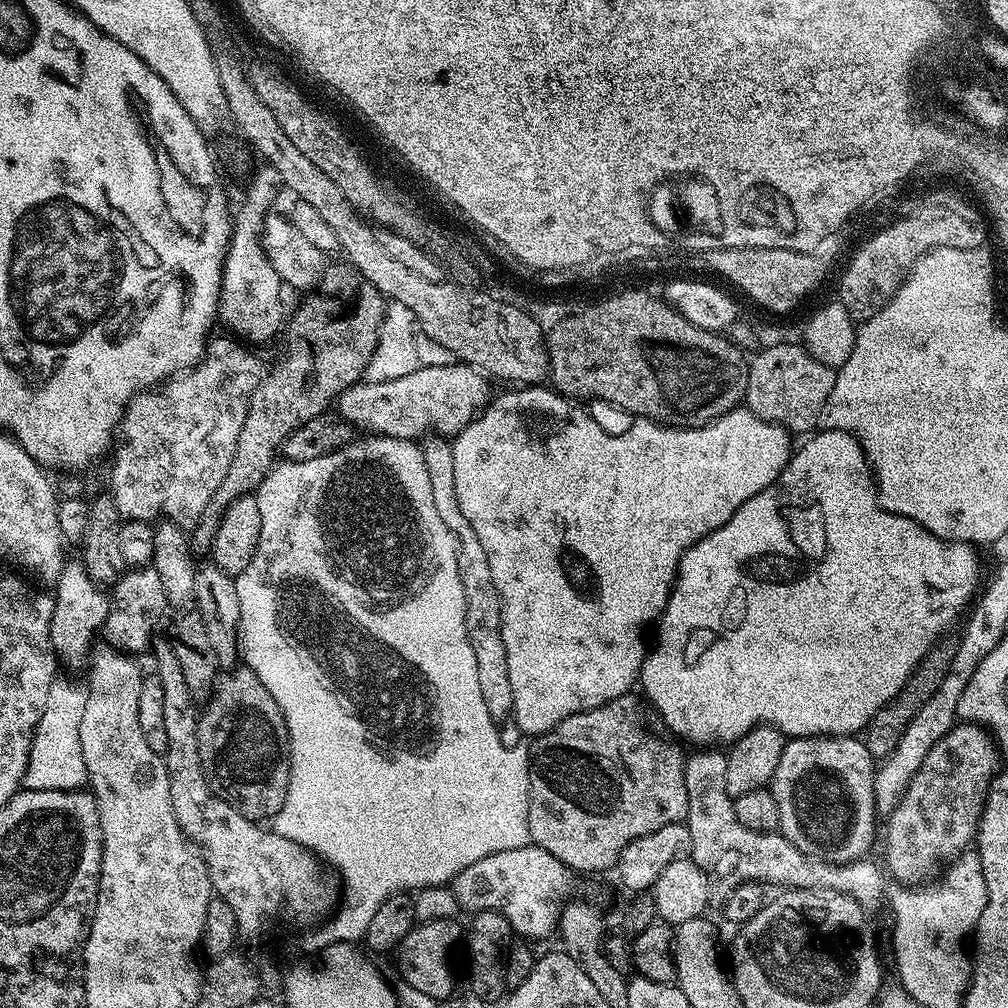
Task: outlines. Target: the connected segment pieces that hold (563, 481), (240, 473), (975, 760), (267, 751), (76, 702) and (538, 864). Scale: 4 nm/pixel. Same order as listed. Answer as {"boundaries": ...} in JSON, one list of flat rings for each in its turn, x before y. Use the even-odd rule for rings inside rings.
{"boundaries":[[[516,386,511,390,513,392,504,392,501,396,493,395,488,407,457,434,451,441,451,446,452,453,454,454,454,486,458,490,458,506,462,506,462,514,466,514,467,520,470,521,470,526,474,526,474,534,478,534,478,539,482,541,482,550,486,550,486,559,490,562,490,574,494,574,494,586,498,586,498,594,500,595,500,605,502,606,502,618,500,619,502,642,506,645,506,666,510,669,510,690,514,690,514,706,512,707,511,719,518,725,525,737,535,738,544,732,549,732,554,726,558,726,558,722,562,722,567,716,573,716,576,712,585,712,591,708,597,708,614,698,627,696,633,691,634,685,640,679,640,671,644,665,644,657,646,655,644,631,648,627,651,629,659,621,660,613,664,611,668,601,668,595,672,593,672,585,676,583,676,571,680,569,680,560,684,556,684,551,690,546,694,546,706,534,721,528,736,513,738,506,742,506,742,502,754,498,754,494,766,490,766,486,773,484,778,478,778,474,782,474,782,470,788,465,788,460,792,457,794,451,794,443,792,444,793,437,787,430,780,428,777,424,771,424,762,418,758,418,744,406,733,408,726,415,719,416,714,422,703,424,700,428,670,428,667,424,656,424,652,420,636,418,633,419,630,430,624,434,614,434,611,436,608,433,604,433,602,427,594,422,594,418,591,417,588,410,585,410,583,407,582,409,575,408,572,405,575,403,569,402,551,387]],[[364,282,359,286,361,288,356,294,352,290,346,294,350,300,357,296,353,304,343,304,328,296,316,296,293,314,292,321,290,316,286,324,288,337,284,340,284,357,265,371,260,385,254,390,230,470,191,529,193,553,211,553,224,513,243,496,253,495,260,483,272,473,286,440,306,422,323,417,327,413,324,411,331,409,334,401,351,384,361,383,378,346,386,301,373,284]],[[957,723,926,754,922,766,910,782,906,794,898,806,886,817,888,833,883,833,884,860,887,871,904,886,912,886,923,876,928,876,936,868,939,860,951,861,965,851,976,839,976,828,980,825,980,815,984,809,984,799,988,796,988,787,998,771,998,748,993,737,978,724]],[[237,666,217,679,206,703,196,729,208,784,248,820,271,821,282,810,288,793,288,727,278,702,262,686,258,674]],[[57,678,50,686,50,695,46,697,46,710,32,738,32,749,28,755,28,765,24,775,24,788,34,790,62,790,70,792,80,790,88,784,86,762,82,758,82,713,86,711,88,693,85,687,72,680]],[[529,842,518,850,502,850,474,862,474,866,466,866,466,870,455,873,450,887,465,913,502,914,517,937,537,942,557,931,560,909,568,892,568,876,570,869,558,862,554,854]]]}

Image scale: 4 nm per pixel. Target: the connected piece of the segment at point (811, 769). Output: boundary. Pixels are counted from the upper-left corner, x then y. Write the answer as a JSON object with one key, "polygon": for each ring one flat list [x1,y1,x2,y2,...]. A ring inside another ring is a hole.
{"polygon":[[805,736,793,737,789,739,783,748,782,757,778,762,778,770,774,770,774,778,771,782,772,793,774,794,774,802,778,802,778,818,780,819,780,827,778,829,781,836,784,836,794,846,798,846,798,850,802,850,802,854,806,854,815,860,825,860,831,864,849,864,855,860,865,859,869,855,868,852,872,848,872,843,877,843,878,832,876,836,876,820,878,821,878,813,876,803,874,802,874,778,876,777,876,768,872,755,866,749,864,742,854,736]]}

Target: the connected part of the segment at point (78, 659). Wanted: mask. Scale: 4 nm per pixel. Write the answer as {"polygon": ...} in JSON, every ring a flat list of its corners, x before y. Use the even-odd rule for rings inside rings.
{"polygon":[[80,562,65,563,60,577,54,582,54,588,56,592,54,591,52,617,50,618,52,648,61,665,69,664,72,668,82,667,83,669,89,663,94,645,97,643,95,642,96,634,98,638,98,633,103,629,108,617,109,597,105,589,92,580,83,563]]}

